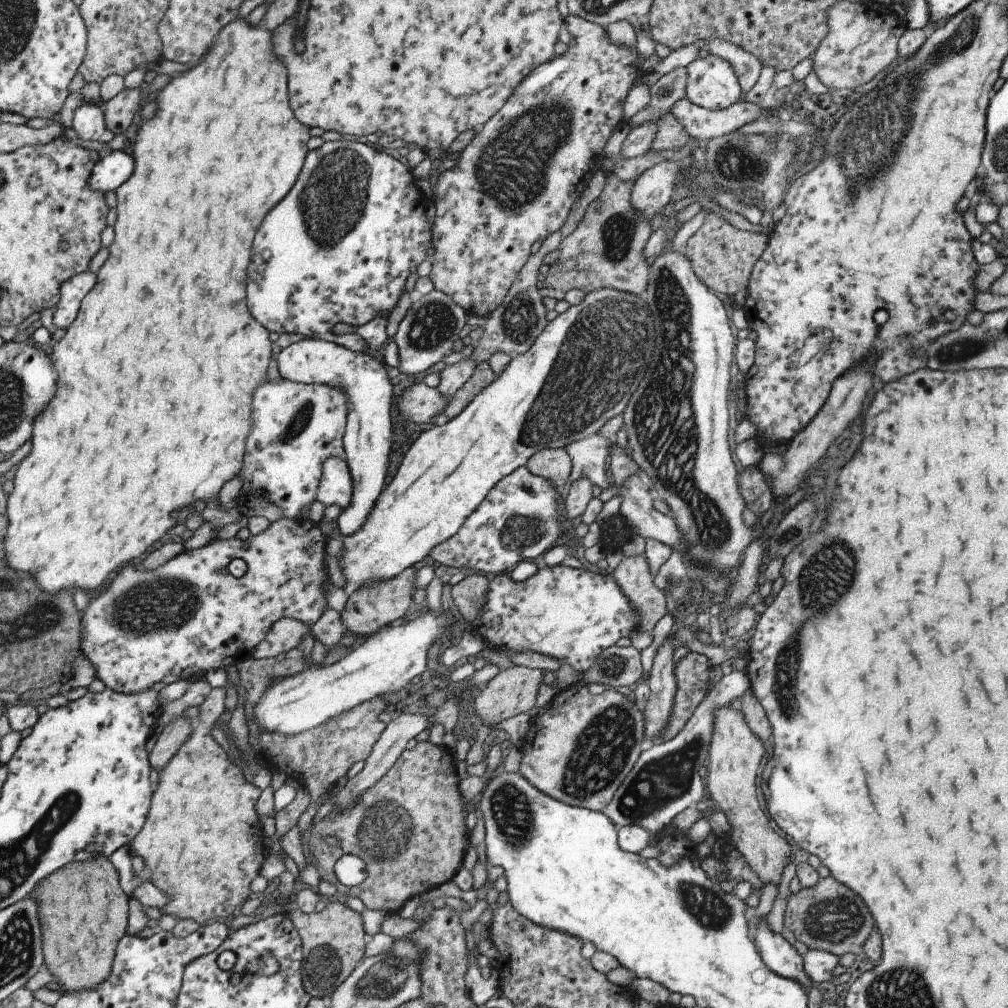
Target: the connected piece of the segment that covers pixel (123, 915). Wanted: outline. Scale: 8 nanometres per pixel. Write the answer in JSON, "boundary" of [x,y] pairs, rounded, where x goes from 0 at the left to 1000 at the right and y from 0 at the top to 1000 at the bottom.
{"boundary":[[[96,848],[85,854],[68,856],[43,870],[25,891],[36,897],[43,955],[55,969],[52,976],[55,982],[62,985],[99,977],[108,966],[117,933],[124,927],[127,914],[128,891],[122,887],[115,861],[107,850]]]}

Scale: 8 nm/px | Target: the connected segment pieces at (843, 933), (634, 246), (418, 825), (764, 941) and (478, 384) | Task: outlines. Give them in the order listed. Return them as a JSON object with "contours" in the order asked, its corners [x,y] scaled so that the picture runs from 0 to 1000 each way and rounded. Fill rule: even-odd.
{"contours":[[[[813,871],[807,879],[785,887],[779,899],[778,919],[802,941],[814,941],[833,949],[837,945],[856,944],[856,936],[866,923],[866,911],[850,887],[826,871]]],[[[607,171],[601,173],[600,183],[595,193],[583,202],[577,218],[566,232],[557,236],[553,248],[552,260],[544,265],[543,272],[536,284],[549,286],[563,290],[566,286],[579,288],[581,291],[590,287],[604,286],[632,293],[633,295],[641,289],[644,278],[643,257],[636,255],[636,247],[640,244],[646,228],[644,221],[639,219],[632,209],[626,206],[624,197],[626,194],[627,181],[619,181],[613,178]]],[[[421,730],[414,733],[411,742],[401,743],[386,764],[355,793],[351,801],[340,805],[328,805],[309,824],[306,843],[313,849],[313,862],[318,873],[332,878],[334,890],[354,889],[363,902],[392,907],[408,890],[422,883],[444,875],[458,857],[464,837],[461,811],[457,807],[456,775],[451,765],[452,753],[448,753],[438,738],[433,739]],[[341,847],[347,847],[362,856],[361,872],[354,879],[340,879],[334,875],[330,858]]],[[[759,909],[748,923],[747,934],[755,952],[771,968],[791,973],[801,986],[808,976],[798,965],[796,950],[774,927],[769,928],[763,925],[758,913]]],[[[480,358],[471,362],[465,375],[442,401],[439,413],[445,416],[453,413],[476,387],[479,387],[486,379],[489,379],[490,374],[491,372],[483,359]]]]}

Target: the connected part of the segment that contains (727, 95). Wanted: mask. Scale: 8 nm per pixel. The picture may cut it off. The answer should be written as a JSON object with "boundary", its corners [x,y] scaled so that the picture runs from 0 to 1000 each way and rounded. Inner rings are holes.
{"boundary":[[[701,55],[696,60],[691,57],[680,67],[680,97],[686,103],[712,110],[733,99],[736,91],[722,62]]]}

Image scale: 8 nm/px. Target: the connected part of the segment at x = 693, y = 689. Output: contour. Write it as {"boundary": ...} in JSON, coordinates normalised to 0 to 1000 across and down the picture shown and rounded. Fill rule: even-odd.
{"boundary":[[[685,646],[669,659],[671,684],[668,691],[668,698],[653,736],[658,736],[668,732],[668,729],[672,728],[676,722],[678,722],[680,716],[684,714],[684,711],[689,704],[691,697],[695,696],[695,693],[700,689],[700,687],[703,683],[703,668],[705,662],[706,660],[703,658],[703,655],[701,652],[699,652],[699,650]]]}

